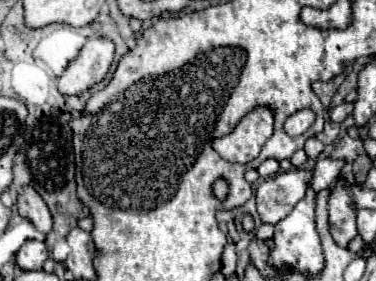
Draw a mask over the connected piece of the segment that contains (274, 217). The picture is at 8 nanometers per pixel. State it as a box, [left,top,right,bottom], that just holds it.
[256,169,312,225]

